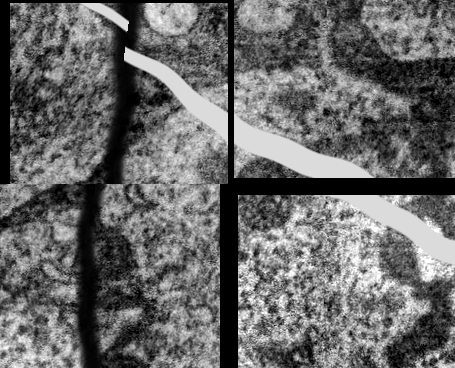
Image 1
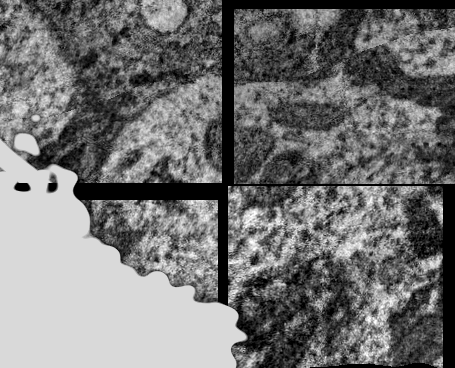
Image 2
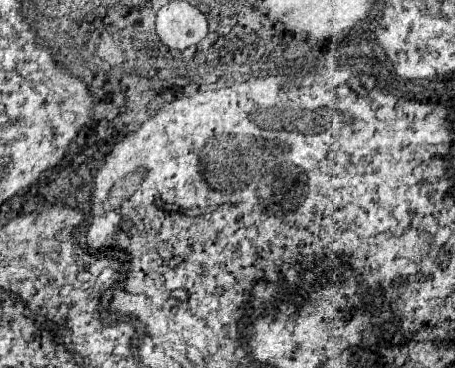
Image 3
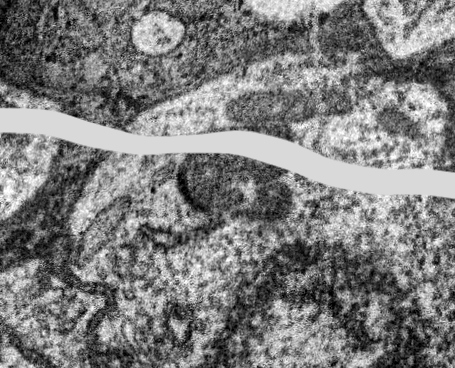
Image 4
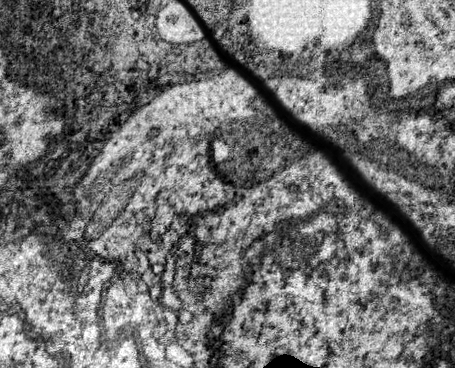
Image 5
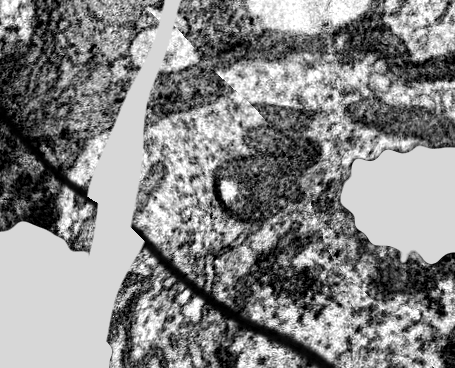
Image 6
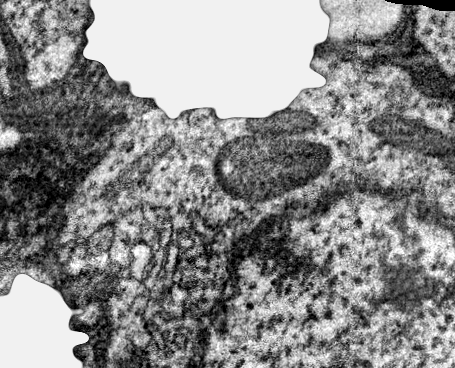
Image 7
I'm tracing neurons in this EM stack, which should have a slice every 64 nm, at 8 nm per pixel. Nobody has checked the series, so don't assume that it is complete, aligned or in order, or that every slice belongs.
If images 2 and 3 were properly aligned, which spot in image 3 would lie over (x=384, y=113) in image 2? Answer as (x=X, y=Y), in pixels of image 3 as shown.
(x=371, y=116)

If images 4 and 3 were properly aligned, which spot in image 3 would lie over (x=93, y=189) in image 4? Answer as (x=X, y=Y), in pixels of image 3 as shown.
(x=108, y=159)

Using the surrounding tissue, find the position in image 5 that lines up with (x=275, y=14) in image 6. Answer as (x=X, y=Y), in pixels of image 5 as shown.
(x=271, y=31)

